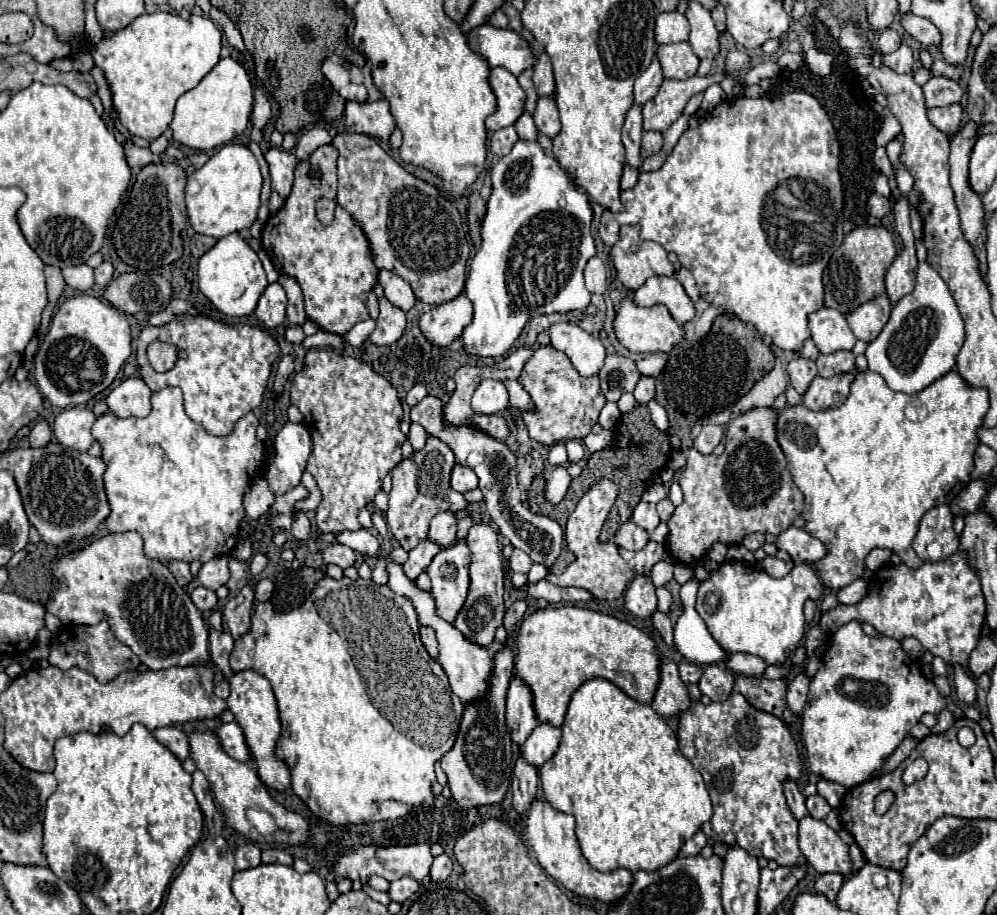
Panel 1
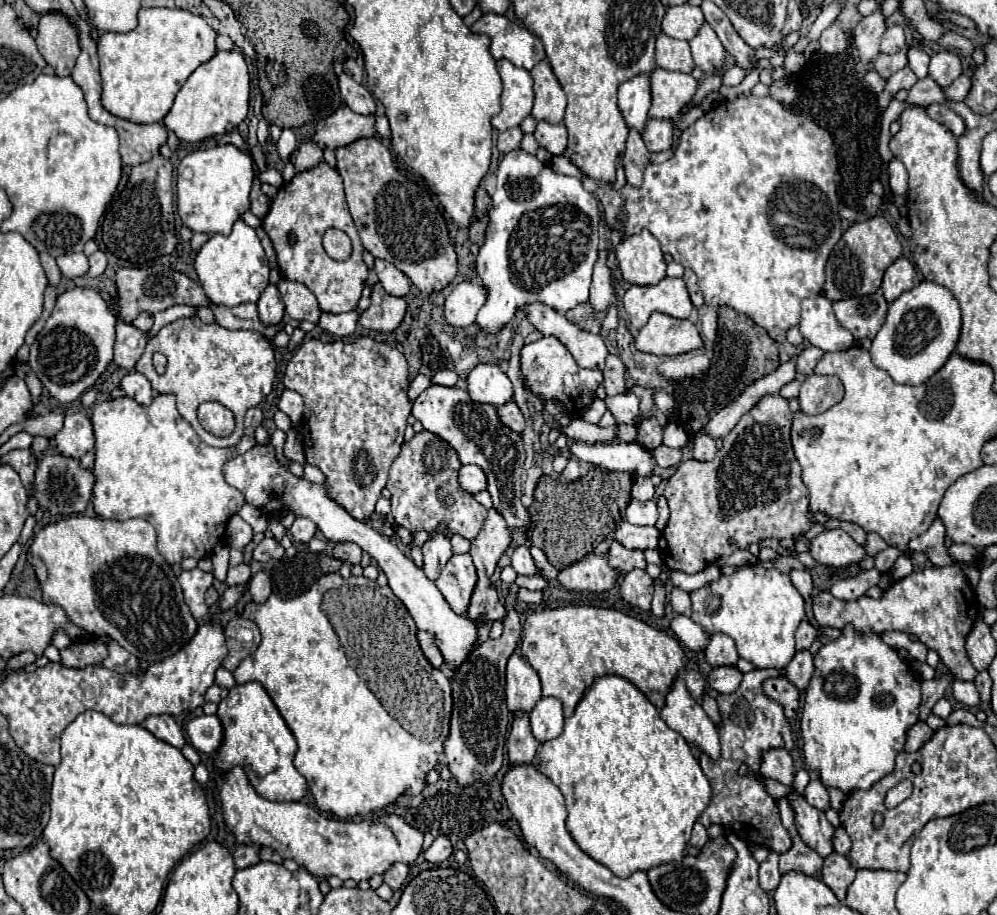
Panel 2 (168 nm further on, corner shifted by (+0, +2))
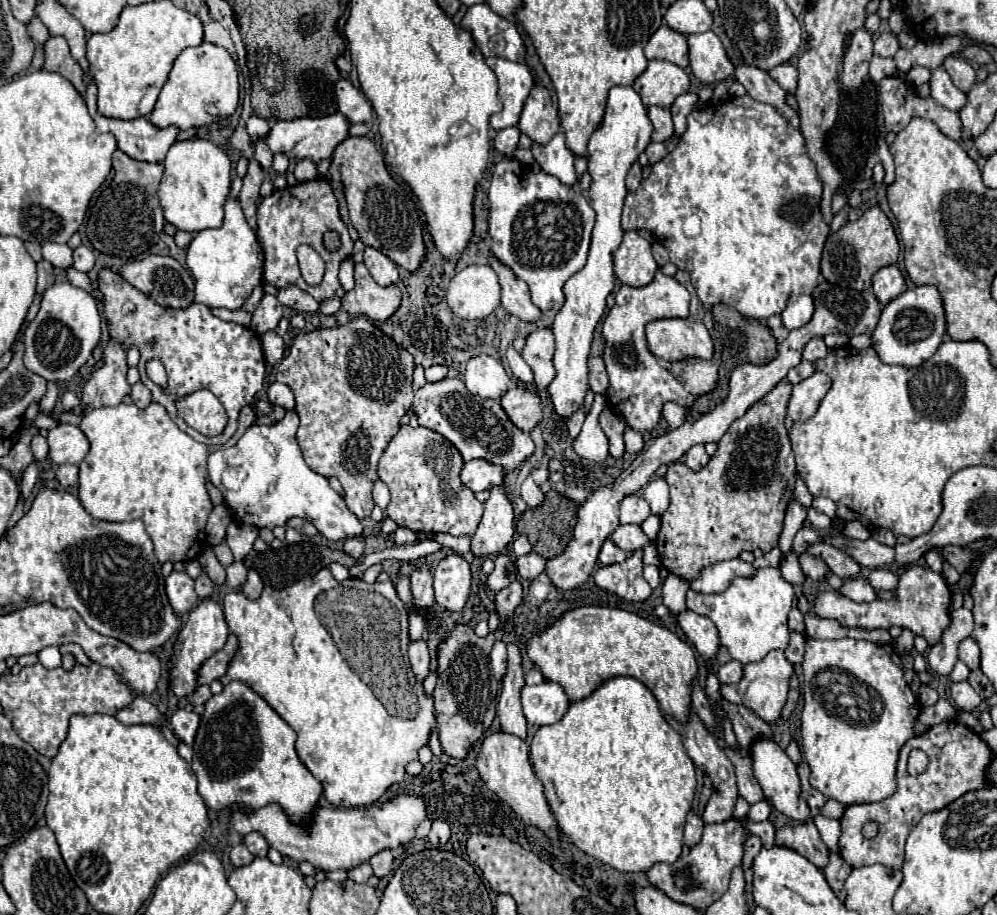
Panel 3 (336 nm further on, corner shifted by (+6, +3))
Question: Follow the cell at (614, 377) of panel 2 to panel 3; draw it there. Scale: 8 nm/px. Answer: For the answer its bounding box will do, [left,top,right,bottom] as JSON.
[589,358,609,394]

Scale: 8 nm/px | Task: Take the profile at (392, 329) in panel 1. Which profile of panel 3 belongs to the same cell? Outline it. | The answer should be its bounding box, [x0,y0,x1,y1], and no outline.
[341,264,401,320]

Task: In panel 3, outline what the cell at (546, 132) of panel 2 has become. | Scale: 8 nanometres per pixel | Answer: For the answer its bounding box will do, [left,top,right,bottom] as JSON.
[531,134,577,186]

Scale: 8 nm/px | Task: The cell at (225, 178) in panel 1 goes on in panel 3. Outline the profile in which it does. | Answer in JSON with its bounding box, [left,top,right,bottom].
[157,140,231,232]

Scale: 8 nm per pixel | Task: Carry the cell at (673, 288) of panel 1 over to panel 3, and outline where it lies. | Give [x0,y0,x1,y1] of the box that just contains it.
[603,272,695,434]

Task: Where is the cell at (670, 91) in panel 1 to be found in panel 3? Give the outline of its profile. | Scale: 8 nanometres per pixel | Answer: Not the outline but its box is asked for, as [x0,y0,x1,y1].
[633,60,689,108]

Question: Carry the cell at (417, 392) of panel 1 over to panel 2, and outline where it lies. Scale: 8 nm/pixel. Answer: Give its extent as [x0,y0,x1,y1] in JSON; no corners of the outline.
[407,375,431,401]

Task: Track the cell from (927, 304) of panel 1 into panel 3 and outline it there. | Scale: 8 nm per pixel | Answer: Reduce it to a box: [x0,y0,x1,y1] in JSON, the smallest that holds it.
[873,286,945,368]

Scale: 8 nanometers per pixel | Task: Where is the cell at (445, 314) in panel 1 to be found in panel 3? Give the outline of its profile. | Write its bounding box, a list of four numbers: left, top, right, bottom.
[447,266,501,320]

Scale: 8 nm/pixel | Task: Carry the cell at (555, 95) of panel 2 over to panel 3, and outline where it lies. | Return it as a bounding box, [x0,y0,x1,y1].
[519,86,559,144]

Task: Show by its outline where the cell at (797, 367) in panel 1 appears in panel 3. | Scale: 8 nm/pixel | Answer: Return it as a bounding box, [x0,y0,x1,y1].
[803,336,829,362]

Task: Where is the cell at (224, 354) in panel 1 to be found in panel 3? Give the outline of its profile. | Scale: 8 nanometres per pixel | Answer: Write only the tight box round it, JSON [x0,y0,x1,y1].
[59,268,265,446]

